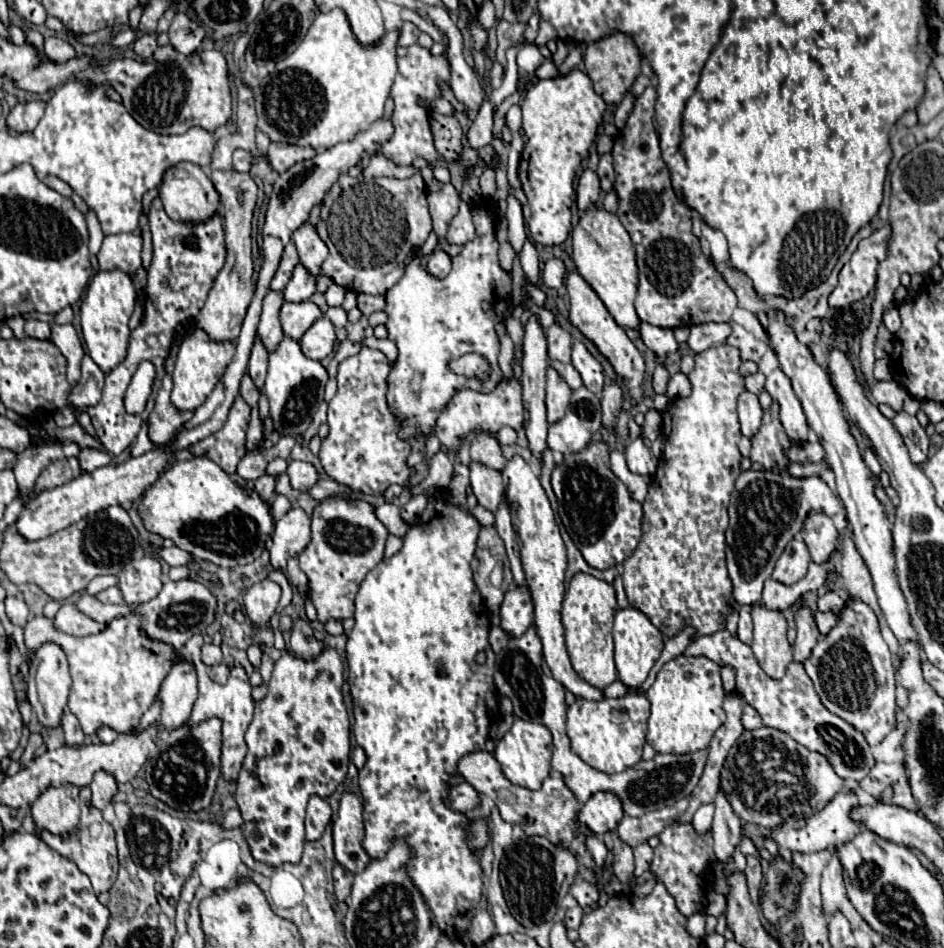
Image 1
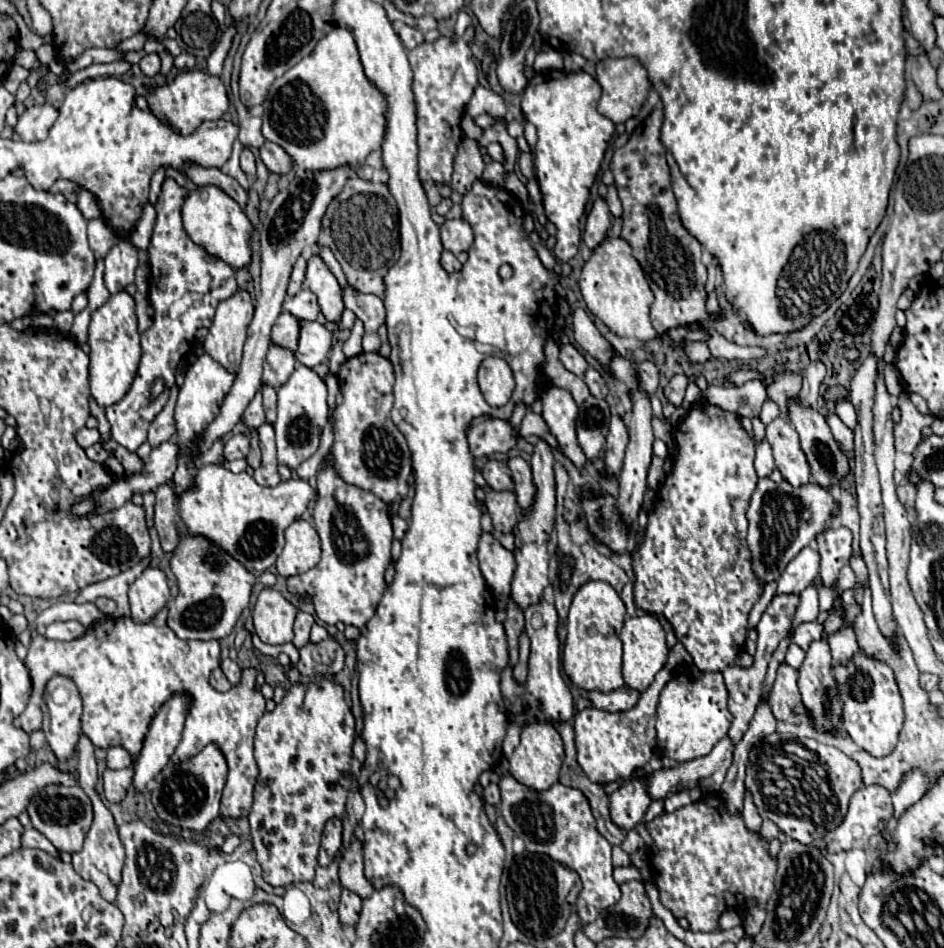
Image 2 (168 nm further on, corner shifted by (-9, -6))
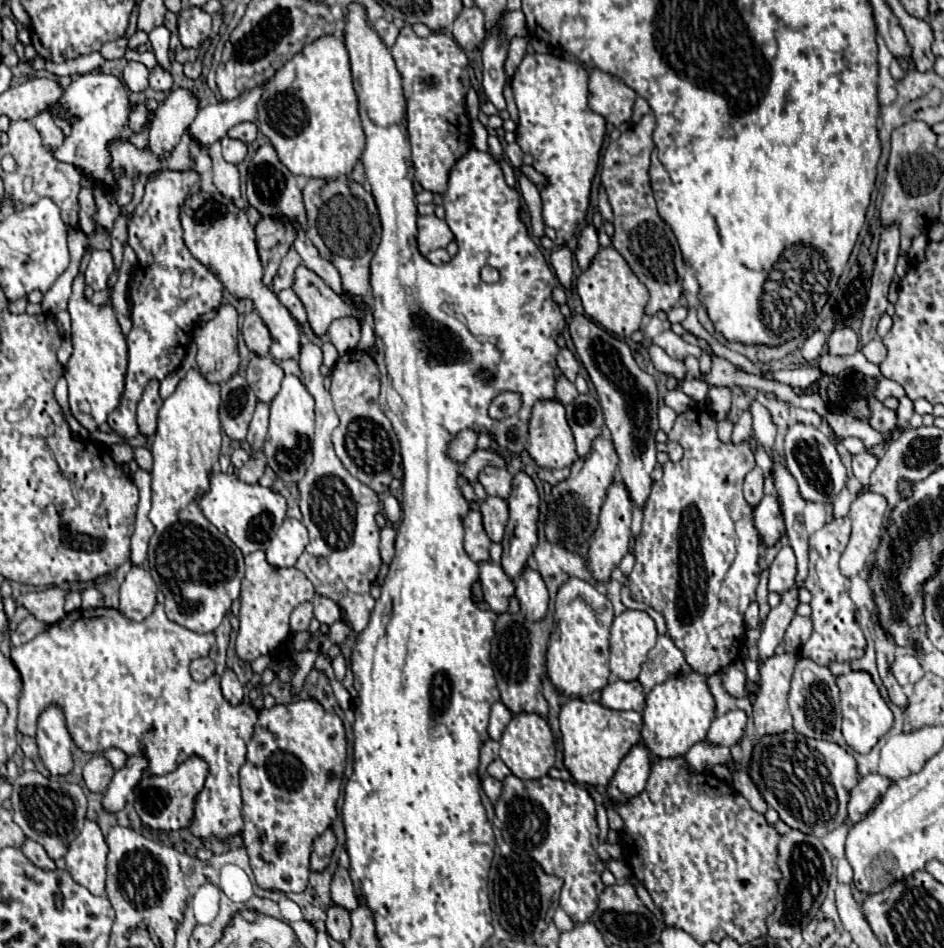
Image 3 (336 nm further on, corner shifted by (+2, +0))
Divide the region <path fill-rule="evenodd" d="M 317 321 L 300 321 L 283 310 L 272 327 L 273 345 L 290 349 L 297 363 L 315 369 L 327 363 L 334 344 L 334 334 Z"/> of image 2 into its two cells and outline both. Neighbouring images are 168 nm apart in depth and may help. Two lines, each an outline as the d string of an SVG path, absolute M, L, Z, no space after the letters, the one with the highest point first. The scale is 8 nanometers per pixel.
M283 310L276 319L274 327L272 327L271 339L273 345L283 346L283 348L295 352L300 339L300 327L300 319Z
M301 321L300 339L294 352L297 363L315 369L327 363L334 344L334 334L317 321Z

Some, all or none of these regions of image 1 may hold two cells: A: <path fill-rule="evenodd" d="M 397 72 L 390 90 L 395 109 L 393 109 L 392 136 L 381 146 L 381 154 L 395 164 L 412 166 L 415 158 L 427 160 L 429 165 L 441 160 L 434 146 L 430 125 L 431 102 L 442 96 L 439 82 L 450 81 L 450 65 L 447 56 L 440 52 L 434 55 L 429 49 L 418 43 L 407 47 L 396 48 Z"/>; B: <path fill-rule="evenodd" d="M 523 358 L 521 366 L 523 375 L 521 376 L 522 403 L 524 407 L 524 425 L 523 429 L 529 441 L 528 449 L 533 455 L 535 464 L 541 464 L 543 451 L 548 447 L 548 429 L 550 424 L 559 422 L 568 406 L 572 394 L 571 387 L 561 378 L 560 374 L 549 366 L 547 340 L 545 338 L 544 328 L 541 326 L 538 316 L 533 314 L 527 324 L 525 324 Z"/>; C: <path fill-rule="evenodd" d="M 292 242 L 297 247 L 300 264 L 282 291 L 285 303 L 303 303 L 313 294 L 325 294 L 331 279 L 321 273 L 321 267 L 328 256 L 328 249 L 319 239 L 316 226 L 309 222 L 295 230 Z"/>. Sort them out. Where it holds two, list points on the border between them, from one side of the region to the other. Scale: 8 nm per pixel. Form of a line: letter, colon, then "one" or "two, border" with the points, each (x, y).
A: one
B: two, border (549, 366), (545, 373), (544, 397), (545, 415), (549, 425)
C: two, border (300, 263), (314, 278), (316, 291)

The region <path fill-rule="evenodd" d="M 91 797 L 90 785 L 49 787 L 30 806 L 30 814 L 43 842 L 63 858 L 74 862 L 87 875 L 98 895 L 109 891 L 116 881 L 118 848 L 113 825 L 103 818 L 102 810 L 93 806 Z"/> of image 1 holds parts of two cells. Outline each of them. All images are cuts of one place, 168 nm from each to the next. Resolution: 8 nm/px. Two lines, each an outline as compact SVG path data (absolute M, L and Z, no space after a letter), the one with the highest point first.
M68 784L62 787L49 787L30 806L31 818L40 831L51 832L52 835L68 835L79 824L81 815L79 802L80 787Z
M90 785L80 787L79 802L81 815L79 824L75 826L74 831L68 835L52 835L48 831L40 831L40 837L43 842L55 850L63 858L74 862L91 881L92 888L96 895L106 893L111 889L116 881L118 873L118 848L116 845L116 835L111 825L102 816L102 810L95 808L91 802Z

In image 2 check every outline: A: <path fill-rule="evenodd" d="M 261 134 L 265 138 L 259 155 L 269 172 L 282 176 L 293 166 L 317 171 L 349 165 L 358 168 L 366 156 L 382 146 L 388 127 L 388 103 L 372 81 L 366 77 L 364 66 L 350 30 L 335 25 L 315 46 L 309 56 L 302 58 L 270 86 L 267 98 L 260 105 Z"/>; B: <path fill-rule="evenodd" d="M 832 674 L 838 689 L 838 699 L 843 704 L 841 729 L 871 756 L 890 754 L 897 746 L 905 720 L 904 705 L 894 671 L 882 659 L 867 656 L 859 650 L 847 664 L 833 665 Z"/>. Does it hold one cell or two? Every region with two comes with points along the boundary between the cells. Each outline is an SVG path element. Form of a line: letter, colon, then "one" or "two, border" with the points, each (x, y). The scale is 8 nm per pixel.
A: two, border (265, 141), (277, 143), (296, 165)
B: one

